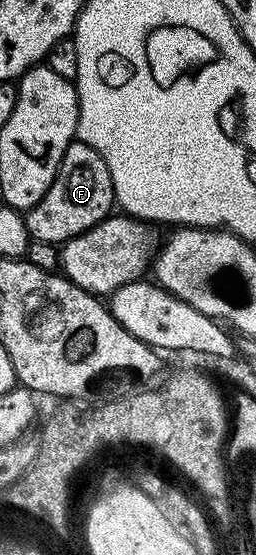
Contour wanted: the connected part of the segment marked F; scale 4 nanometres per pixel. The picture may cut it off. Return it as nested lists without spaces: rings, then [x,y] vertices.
[[[73,141],[69,149],[65,149],[65,157],[57,169],[53,185],[49,185],[49,193],[41,197],[32,211],[26,212],[25,218],[34,242],[62,245],[107,218],[115,206],[113,181],[101,153],[89,145]]]

